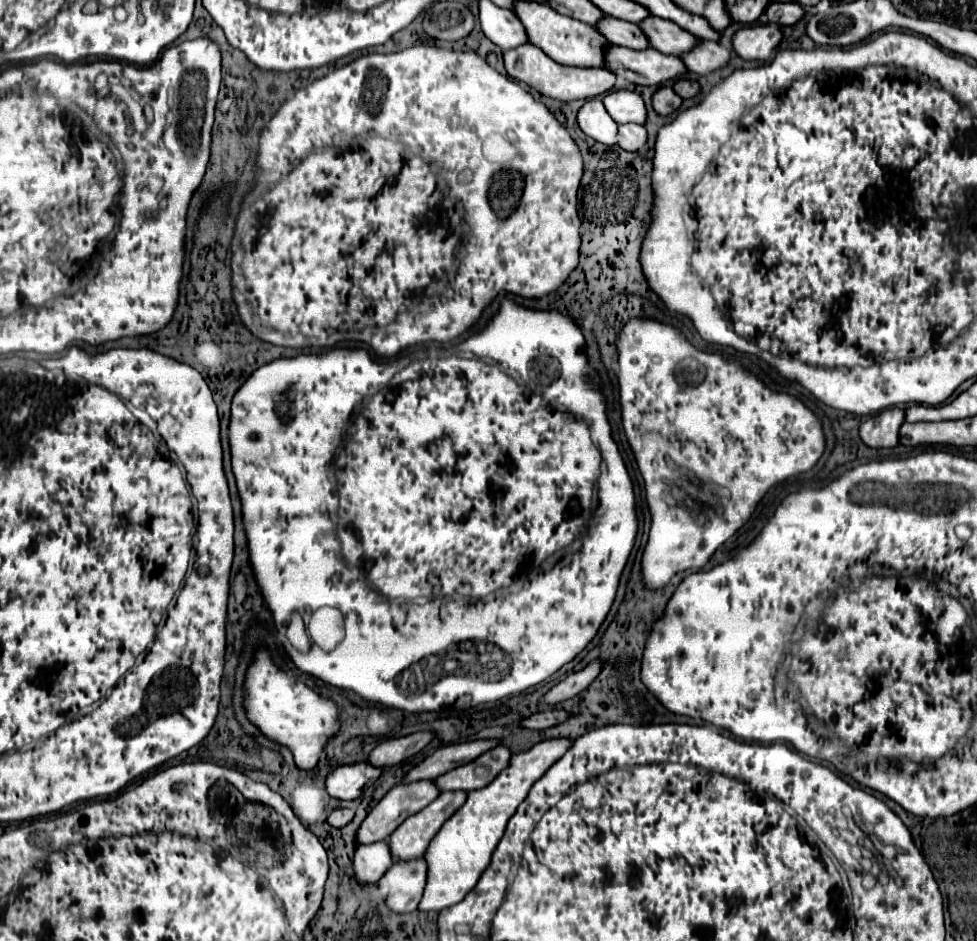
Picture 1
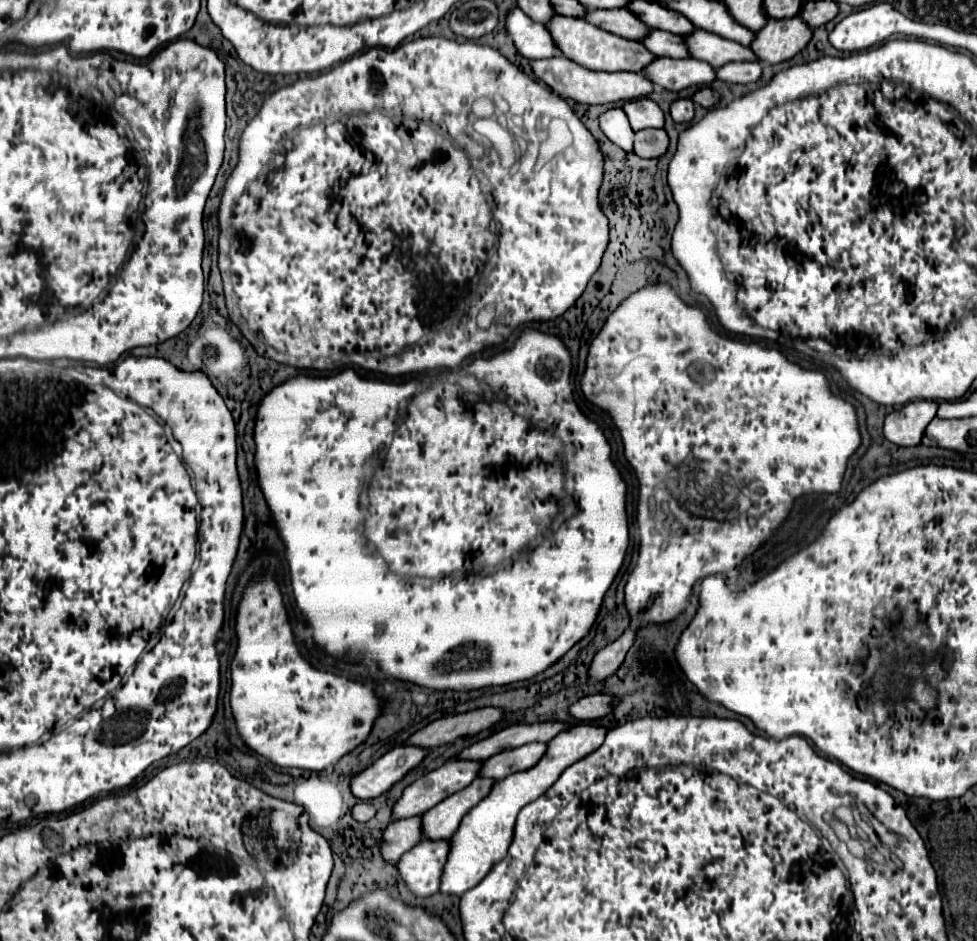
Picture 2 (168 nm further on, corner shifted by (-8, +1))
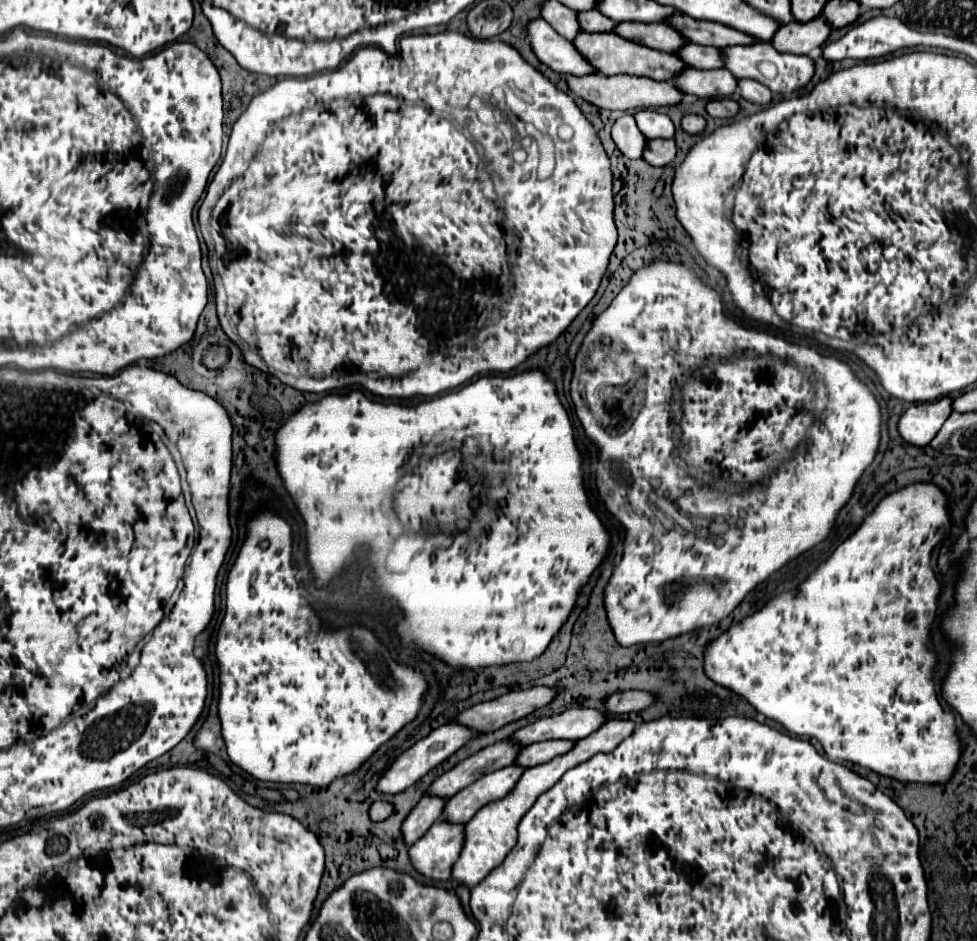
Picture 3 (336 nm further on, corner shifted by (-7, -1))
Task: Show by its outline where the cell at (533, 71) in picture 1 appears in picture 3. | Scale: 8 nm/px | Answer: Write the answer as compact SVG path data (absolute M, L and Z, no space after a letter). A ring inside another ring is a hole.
M589 74L587 78L567 76L567 84L577 96L585 98L587 102L591 102L599 108L607 108L607 110L643 110L643 108L675 106L683 98L683 92L673 82L655 82L651 78L629 76L629 74L619 74L619 76Z

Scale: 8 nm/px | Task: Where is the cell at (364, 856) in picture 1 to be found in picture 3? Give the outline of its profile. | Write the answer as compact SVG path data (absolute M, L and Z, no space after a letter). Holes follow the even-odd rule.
M423 796L415 810L407 816L407 822L403 822L403 836L407 838L407 846L411 846L415 840L419 840L435 820L441 818L445 810L447 800L441 796Z

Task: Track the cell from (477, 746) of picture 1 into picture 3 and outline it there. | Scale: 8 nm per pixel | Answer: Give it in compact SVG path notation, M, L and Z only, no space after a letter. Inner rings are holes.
M571 708L561 714L539 718L537 722L517 730L513 738L523 746L533 742L543 742L551 738L581 740L599 730L607 722L607 716L595 708Z

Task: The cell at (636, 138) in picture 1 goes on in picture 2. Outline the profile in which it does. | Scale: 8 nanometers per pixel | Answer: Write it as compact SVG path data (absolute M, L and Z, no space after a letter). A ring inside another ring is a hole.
M644 128L634 134L634 152L642 158L660 158L668 150L668 136L662 128Z

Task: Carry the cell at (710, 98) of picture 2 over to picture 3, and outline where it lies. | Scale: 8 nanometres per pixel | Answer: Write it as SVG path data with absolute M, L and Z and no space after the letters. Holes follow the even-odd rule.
M721 98L721 100L711 100L707 104L707 112L713 118L733 118L739 114L739 104L731 98Z

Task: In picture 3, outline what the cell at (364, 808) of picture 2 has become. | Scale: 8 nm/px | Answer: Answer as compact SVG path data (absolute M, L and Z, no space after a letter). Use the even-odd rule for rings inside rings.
M375 802L369 810L371 820L385 820L391 814L393 814L393 804L389 804L389 802Z

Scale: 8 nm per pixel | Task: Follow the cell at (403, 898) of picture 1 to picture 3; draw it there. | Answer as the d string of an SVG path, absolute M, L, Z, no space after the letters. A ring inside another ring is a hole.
M437 820L413 846L411 862L427 878L447 880L465 844L465 826Z

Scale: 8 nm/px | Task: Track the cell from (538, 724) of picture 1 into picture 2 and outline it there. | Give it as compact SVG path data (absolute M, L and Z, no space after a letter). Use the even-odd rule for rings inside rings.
M594 694L594 696L584 696L578 702L574 702L568 708L568 714L576 720L596 720L606 716L614 706L612 696L608 694Z

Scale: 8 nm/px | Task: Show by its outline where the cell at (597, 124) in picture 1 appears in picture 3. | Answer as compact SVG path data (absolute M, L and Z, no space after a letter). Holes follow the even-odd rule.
M623 116L613 126L613 140L617 148L631 160L643 158L643 150L647 144L647 138L641 134L641 130L635 124L633 116Z

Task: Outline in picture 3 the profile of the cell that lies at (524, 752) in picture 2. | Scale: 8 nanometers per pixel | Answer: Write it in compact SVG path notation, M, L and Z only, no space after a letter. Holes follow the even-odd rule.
M545 740L545 742L535 742L529 744L521 750L517 756L517 764L523 764L525 768L543 764L547 760L553 760L559 754L567 754L575 746L575 740Z

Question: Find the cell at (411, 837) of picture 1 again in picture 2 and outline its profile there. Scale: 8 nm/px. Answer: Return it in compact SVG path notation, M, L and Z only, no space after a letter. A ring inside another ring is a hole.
M476 778L464 790L448 796L422 814L422 836L428 840L450 840L464 814L474 808L492 788L492 780Z

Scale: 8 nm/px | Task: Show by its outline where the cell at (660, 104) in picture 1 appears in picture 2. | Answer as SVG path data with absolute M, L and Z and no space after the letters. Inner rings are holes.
M678 98L670 106L674 122L690 122L694 118L694 102L690 98Z

